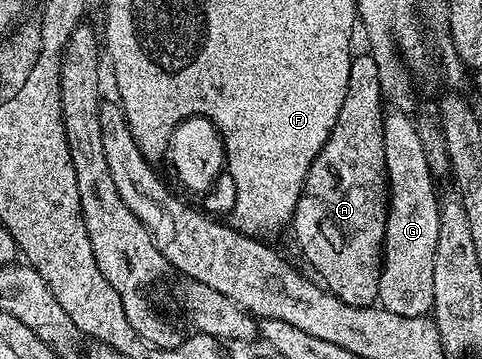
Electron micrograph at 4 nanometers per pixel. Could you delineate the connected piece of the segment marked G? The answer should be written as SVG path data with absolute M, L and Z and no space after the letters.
M397 109L391 110L383 118L384 157L386 158L386 181L390 189L390 208L386 214L386 245L382 249L382 272L378 303L388 313L400 313L400 317L429 316L434 309L434 262L436 261L436 241L440 237L440 195L434 192L432 165L424 153L420 141L418 124L409 114Z

